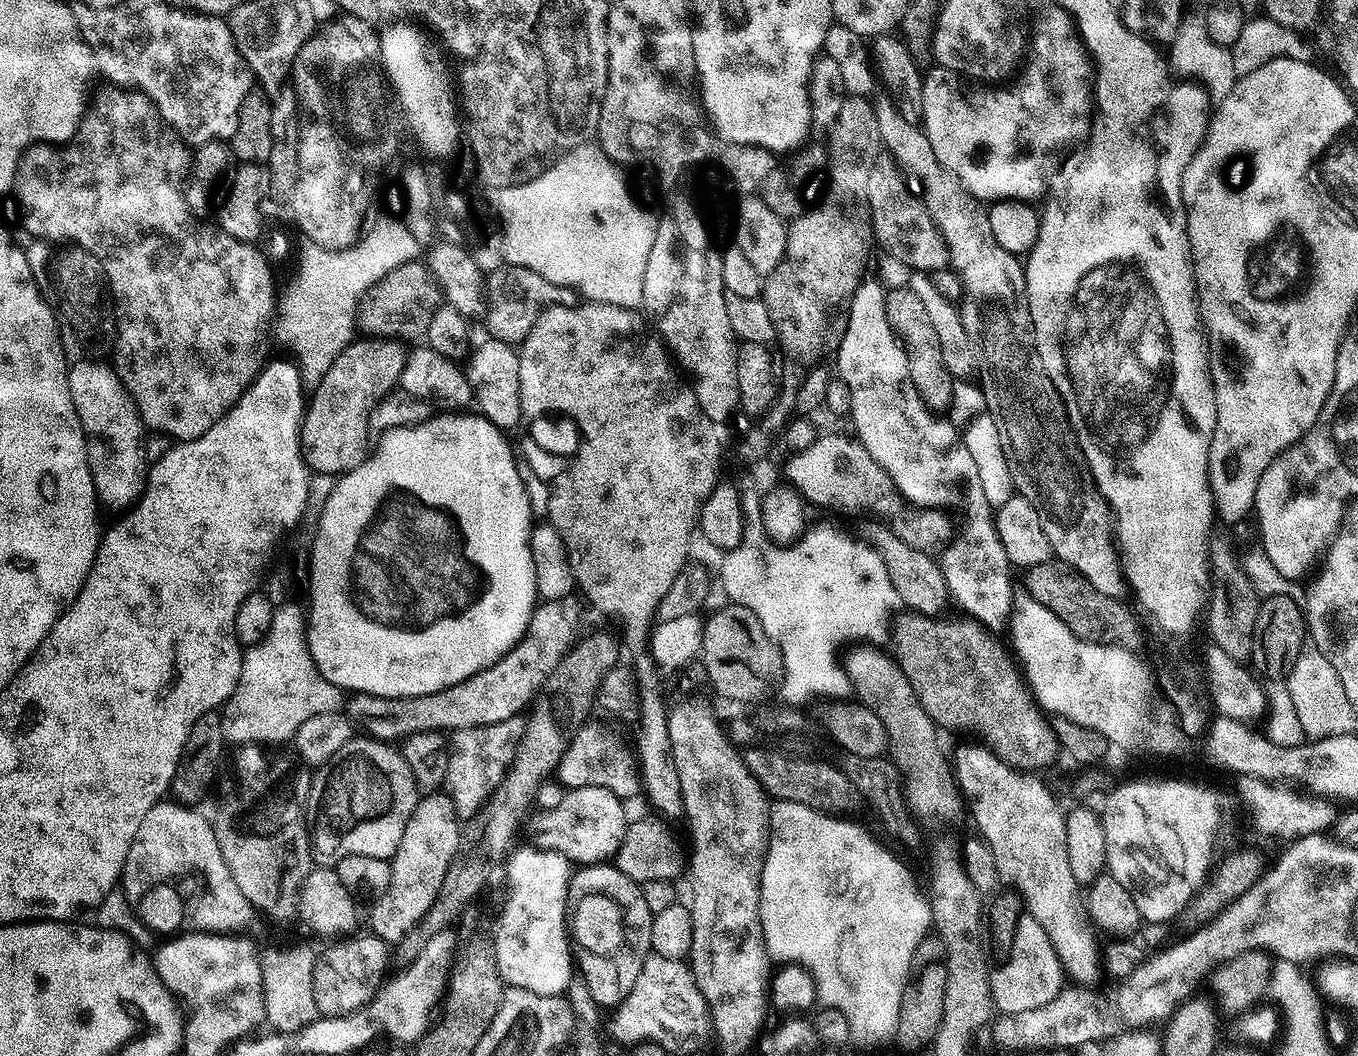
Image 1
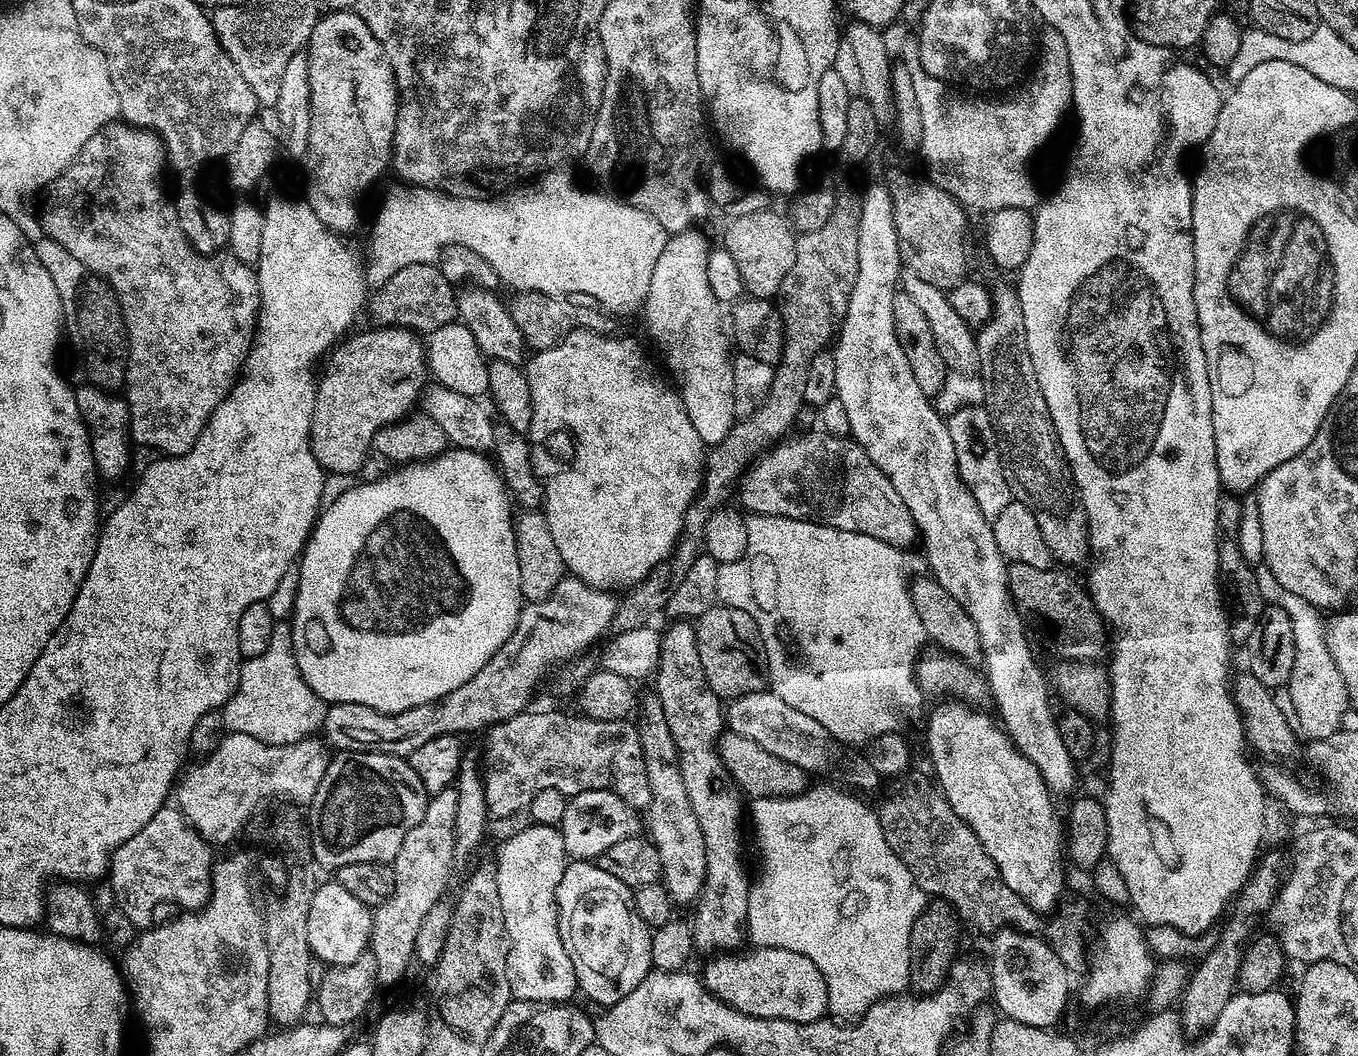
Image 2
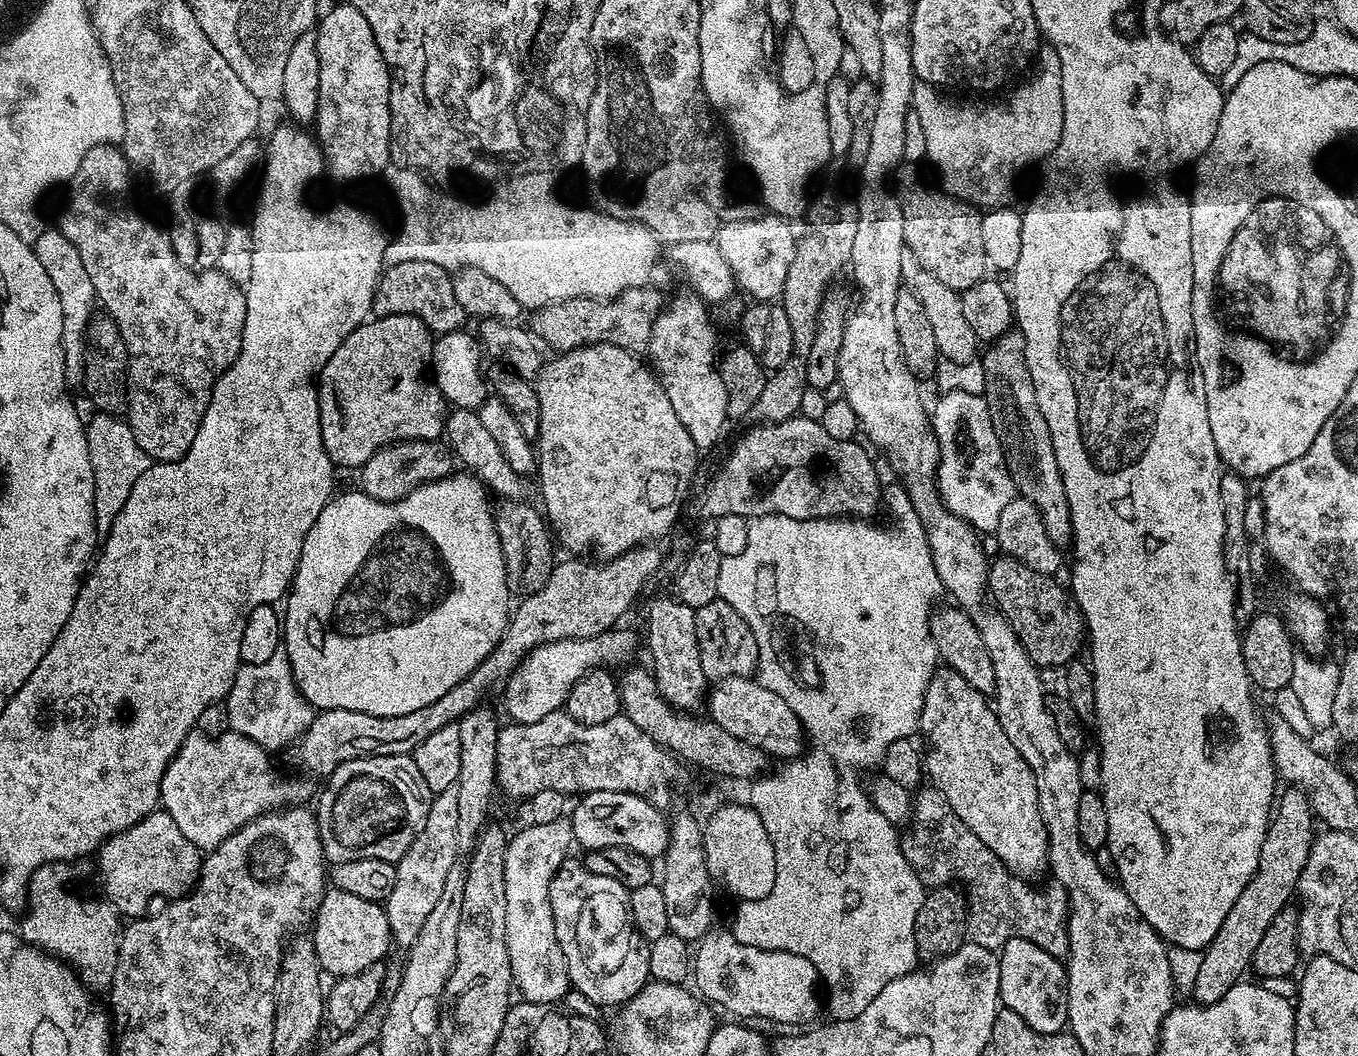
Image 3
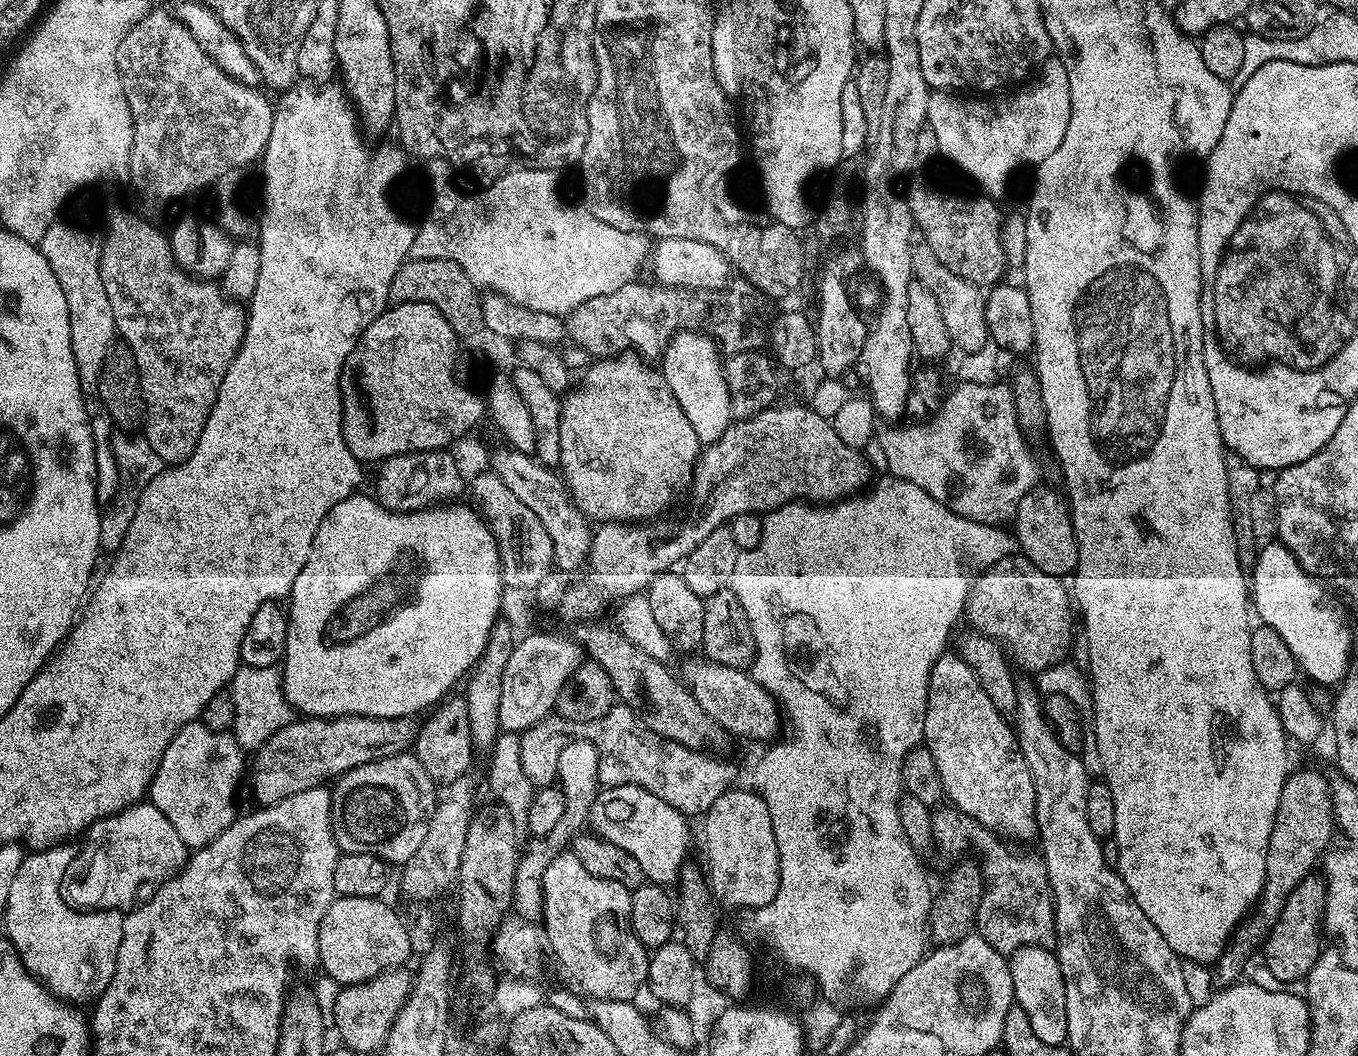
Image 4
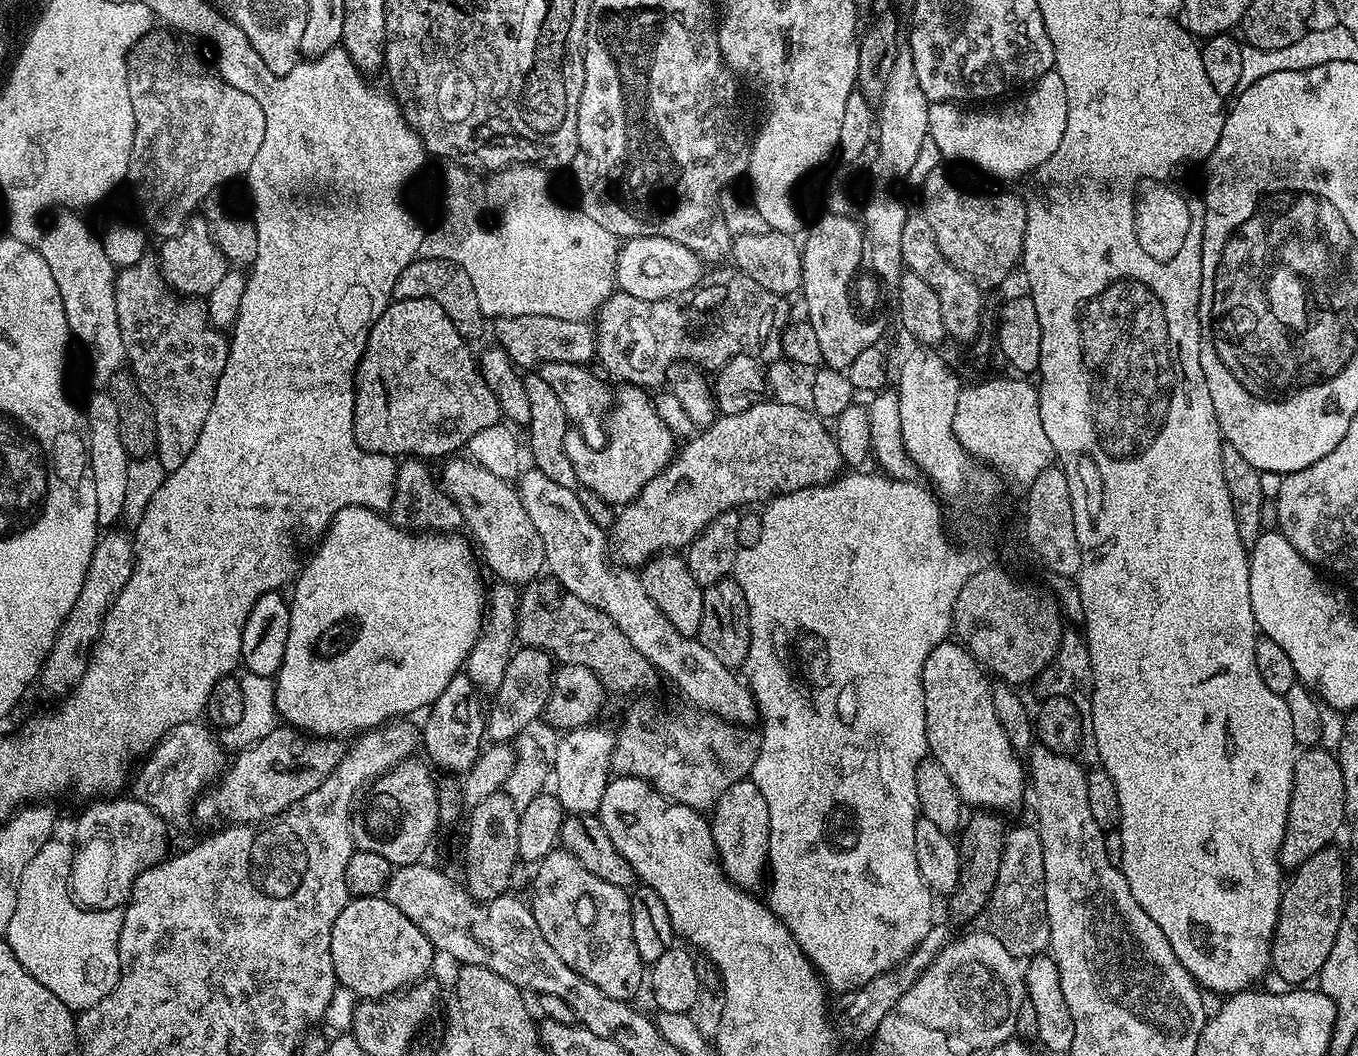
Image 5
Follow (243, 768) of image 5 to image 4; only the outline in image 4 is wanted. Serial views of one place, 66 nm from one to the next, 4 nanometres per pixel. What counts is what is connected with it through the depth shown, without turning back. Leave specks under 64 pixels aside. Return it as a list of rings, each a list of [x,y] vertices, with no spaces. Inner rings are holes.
[[[330,716],[327,718],[300,718],[295,722],[285,725],[284,728],[278,730],[268,741],[261,745],[260,748],[255,749],[254,756],[256,761],[251,761],[250,764],[250,780],[252,776],[252,792],[256,795],[256,804],[260,806],[267,806],[269,804],[277,804],[287,798],[298,794],[302,790],[310,790],[311,788],[318,788],[327,785],[329,782],[335,781],[337,778],[344,775],[352,768],[357,768],[363,764],[369,764],[371,760],[381,760],[384,756],[396,756],[400,752],[407,752],[416,743],[416,734],[418,731],[417,725],[412,725],[413,721],[406,716],[399,716],[398,718],[378,718],[377,716]]]

